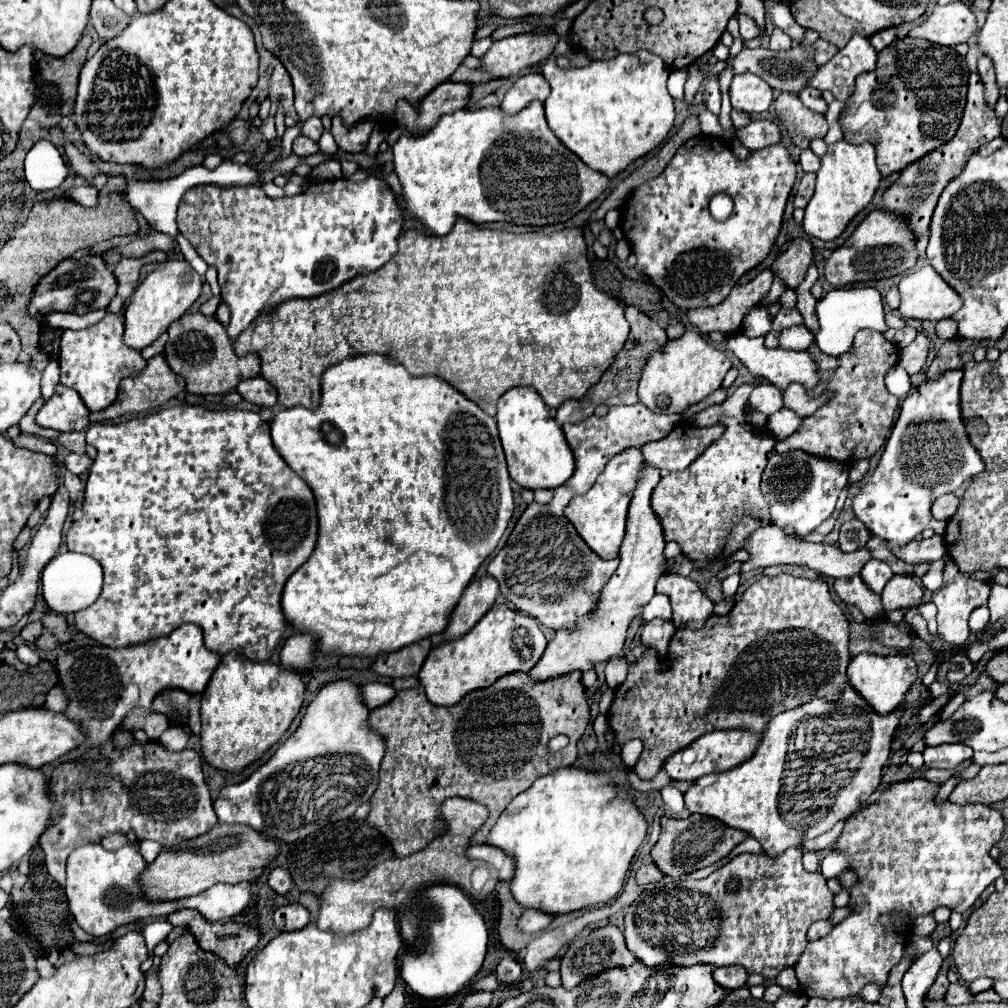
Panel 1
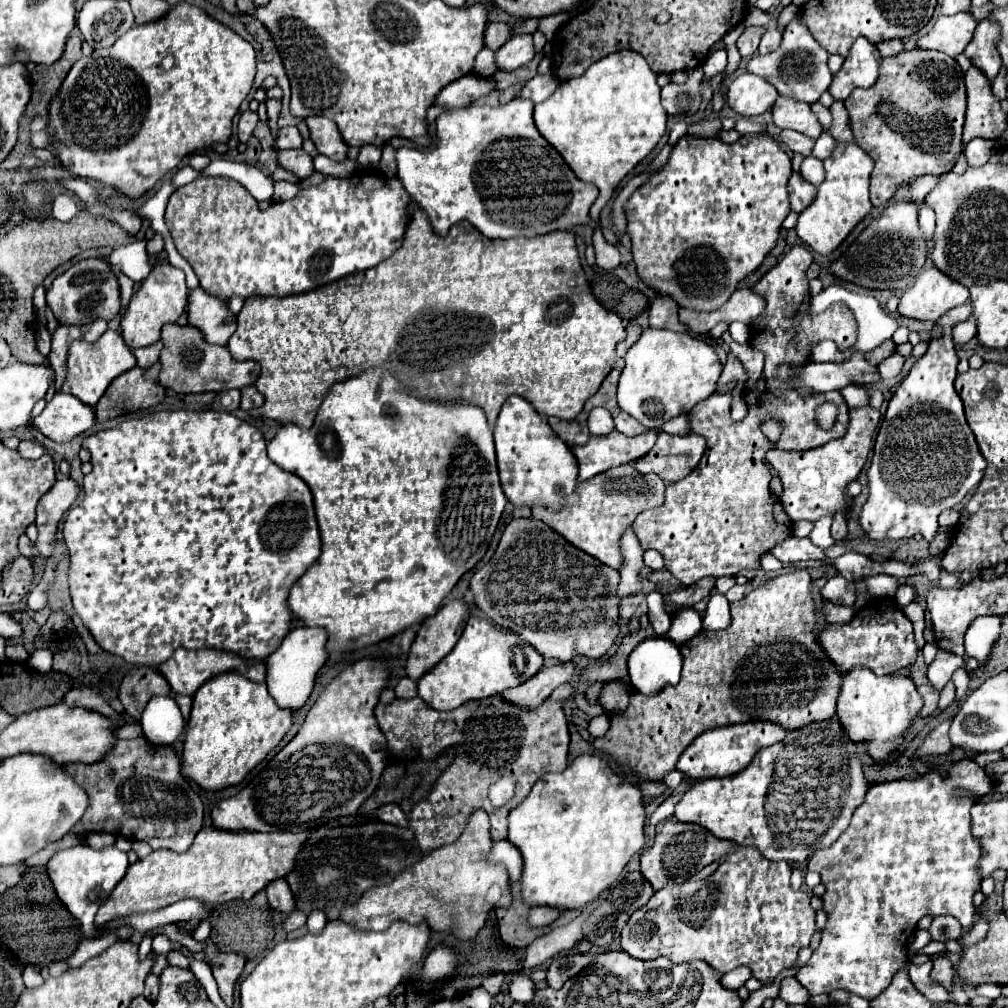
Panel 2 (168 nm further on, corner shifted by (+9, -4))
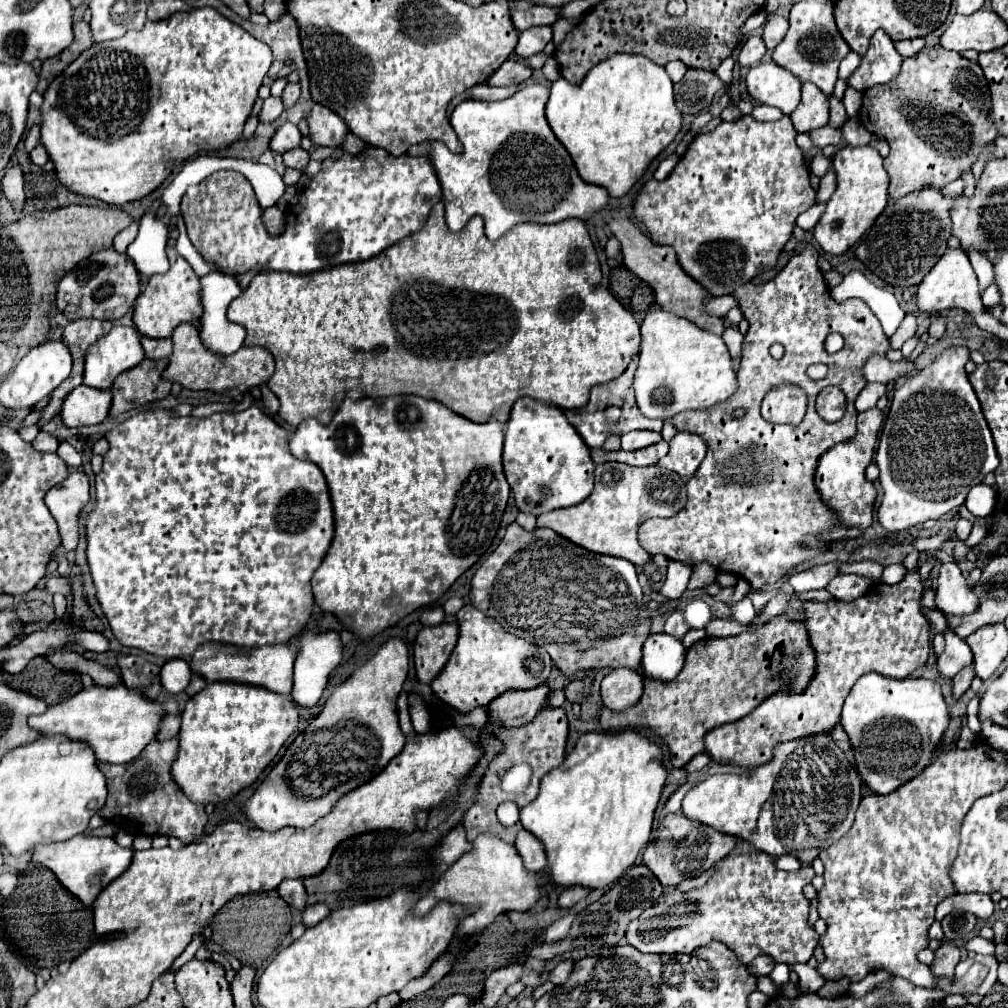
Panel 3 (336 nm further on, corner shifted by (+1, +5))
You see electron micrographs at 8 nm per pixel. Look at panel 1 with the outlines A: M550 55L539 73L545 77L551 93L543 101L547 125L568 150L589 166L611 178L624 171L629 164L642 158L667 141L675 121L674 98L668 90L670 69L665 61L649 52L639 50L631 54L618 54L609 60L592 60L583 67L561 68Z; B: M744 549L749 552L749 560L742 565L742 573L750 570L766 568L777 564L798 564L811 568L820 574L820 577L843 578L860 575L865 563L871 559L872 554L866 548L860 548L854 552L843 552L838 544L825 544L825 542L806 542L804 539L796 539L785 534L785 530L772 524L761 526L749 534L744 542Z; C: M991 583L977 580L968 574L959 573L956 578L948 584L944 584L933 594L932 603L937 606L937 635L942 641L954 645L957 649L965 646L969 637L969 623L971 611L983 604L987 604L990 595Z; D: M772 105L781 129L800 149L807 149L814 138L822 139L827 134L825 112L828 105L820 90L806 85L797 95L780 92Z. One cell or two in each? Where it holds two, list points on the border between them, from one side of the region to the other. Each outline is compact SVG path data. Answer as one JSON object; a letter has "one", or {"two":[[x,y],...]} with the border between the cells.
{"A":"one","B":"one","C":"one","D":{"two":[[795,95],[806,107],[824,115]]}}

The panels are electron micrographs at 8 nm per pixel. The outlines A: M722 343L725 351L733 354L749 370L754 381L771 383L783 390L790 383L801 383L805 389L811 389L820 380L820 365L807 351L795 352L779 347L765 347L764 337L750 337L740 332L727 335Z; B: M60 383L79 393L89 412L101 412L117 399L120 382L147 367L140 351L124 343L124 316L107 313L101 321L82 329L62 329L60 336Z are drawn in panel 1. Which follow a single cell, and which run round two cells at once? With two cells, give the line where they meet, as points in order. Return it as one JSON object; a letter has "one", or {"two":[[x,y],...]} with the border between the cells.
{"A":"one","B":"one"}

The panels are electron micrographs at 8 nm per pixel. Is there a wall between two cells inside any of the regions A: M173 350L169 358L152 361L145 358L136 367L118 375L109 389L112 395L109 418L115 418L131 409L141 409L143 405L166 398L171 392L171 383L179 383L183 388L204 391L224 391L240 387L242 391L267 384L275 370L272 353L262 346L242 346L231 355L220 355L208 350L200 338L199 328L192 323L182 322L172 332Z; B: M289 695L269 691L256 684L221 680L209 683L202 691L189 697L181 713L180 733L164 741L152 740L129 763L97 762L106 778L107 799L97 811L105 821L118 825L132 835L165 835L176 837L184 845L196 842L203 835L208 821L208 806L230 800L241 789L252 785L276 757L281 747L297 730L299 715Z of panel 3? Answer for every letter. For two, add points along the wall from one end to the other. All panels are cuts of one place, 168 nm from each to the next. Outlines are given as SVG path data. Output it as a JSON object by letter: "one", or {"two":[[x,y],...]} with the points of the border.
{"A":{"two":[[168,359],[165,369],[161,374],[171,382]]},"B":{"two":[[177,737],[178,754],[170,767],[172,777],[186,795],[207,807]]}}

